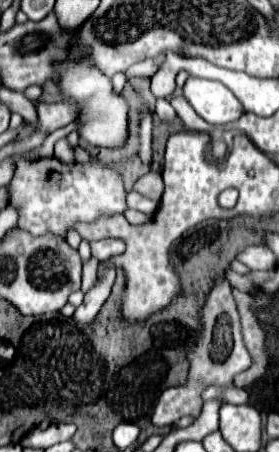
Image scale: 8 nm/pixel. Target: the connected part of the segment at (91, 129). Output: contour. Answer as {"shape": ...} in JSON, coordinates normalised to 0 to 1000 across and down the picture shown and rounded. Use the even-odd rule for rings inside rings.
{"shape":[[[251,137],[215,142],[208,159],[222,164],[222,177],[208,186],[215,204],[244,217],[272,217],[294,230],[287,261],[308,270],[287,283],[287,305],[323,314],[330,323],[380,323],[380,327],[423,327],[452,310],[459,292],[459,235],[437,212],[401,208],[401,181],[373,164],[358,164],[330,142],[315,137]]]}

